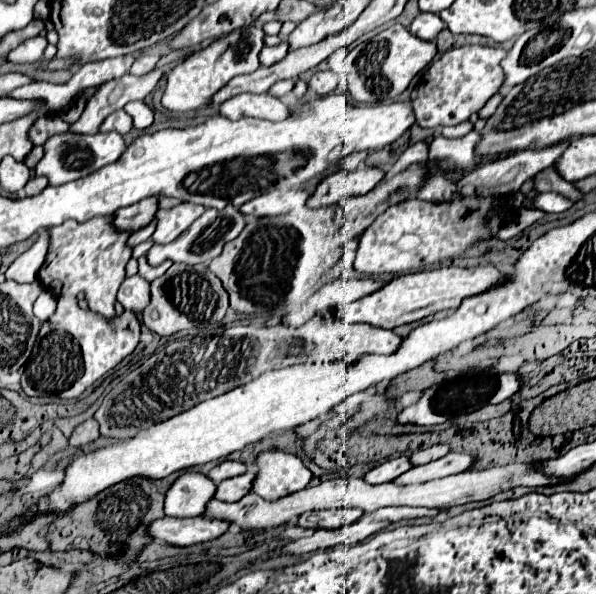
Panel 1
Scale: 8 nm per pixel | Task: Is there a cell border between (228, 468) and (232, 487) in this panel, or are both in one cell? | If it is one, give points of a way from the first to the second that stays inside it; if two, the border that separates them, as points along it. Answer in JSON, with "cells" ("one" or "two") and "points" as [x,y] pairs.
{"cells":"two","points":[[217,485],[219,485],[222,481],[225,481],[227,478],[234,478],[240,476],[241,474],[244,474],[246,471],[248,471],[249,466]]}

